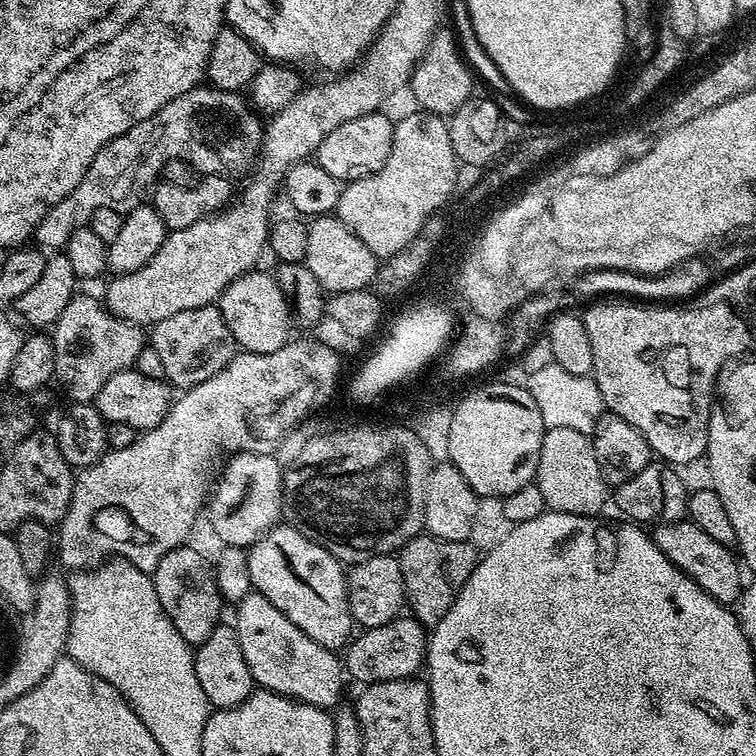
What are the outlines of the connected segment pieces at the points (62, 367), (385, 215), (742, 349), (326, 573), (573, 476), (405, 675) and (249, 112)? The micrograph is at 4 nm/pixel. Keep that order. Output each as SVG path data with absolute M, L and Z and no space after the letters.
M77 294L62 310L51 329L54 358L56 359L55 379L66 380L65 388L70 388L67 397L77 404L95 401L98 386L106 386L110 379L108 372L133 367L138 354L146 347L146 332L139 324L118 318L105 305L103 299Z
M415 110L395 121L386 166L366 178L349 180L340 189L335 215L377 258L398 254L400 245L419 228L420 221L444 196L453 199L458 161L450 142L448 120L433 112Z
M592 302L585 312L582 312L582 319L586 326L586 334L590 334L590 347L594 349L594 366L592 376L596 381L598 390L602 390L604 407L613 416L626 418L630 426L634 426L646 438L646 442L651 446L653 453L661 461L672 466L680 464L692 464L696 459L703 457L708 451L708 423L714 403L714 393L716 390L716 378L720 374L721 368L725 367L733 358L740 358L749 351L752 344L752 332L748 329L748 324L739 316L735 307L719 302L705 303L705 308L684 308L688 306L649 306L644 302Z
M280 522L253 542L247 553L253 589L270 598L302 634L314 638L318 646L333 650L343 649L353 639L345 569L321 544L306 538L291 524Z
M566 426L545 431L534 483L538 490L542 490L545 509L553 512L596 516L603 510L604 503L610 500L610 488L604 483L602 470L598 470L598 458L594 458L589 433L566 430Z
M401 614L395 620L386 622L386 626L363 629L347 645L342 656L342 663L347 675L351 679L353 676L360 686L390 682L391 680L407 680L415 677L419 673L416 672L419 668L421 671L426 660L427 650L428 636L425 625L411 615Z
M197 86L166 102L162 110L138 122L126 134L109 140L105 148L98 150L94 162L90 162L82 182L38 222L35 243L44 250L63 250L74 230L88 226L94 210L110 206L110 210L123 214L138 207L157 183L167 160L180 159L206 176L242 175L257 163L266 129L261 117L242 97L240 92Z

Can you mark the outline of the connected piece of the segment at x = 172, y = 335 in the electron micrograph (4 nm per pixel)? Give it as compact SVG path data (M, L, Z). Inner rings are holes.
M216 304L181 310L170 318L162 318L162 322L151 325L150 346L158 353L166 369L164 380L180 390L198 386L198 382L206 382L206 378L214 378L214 374L225 368L238 351L230 326L226 326Z

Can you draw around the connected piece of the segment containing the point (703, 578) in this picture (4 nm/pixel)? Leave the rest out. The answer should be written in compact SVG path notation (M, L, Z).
M687 518L677 520L675 524L655 525L654 539L658 550L662 550L662 554L666 554L666 558L670 558L674 566L678 566L678 570L682 570L694 582L698 582L698 586L706 590L706 594L713 596L719 604L732 606L740 599L742 568L729 545L714 542L710 534L698 530L698 526L694 526Z

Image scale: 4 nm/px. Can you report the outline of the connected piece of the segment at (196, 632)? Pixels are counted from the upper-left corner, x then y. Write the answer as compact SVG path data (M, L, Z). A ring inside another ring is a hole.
M181 546L170 550L170 554L166 554L162 562L158 562L151 578L156 585L158 602L162 602L162 610L166 610L170 622L174 622L174 630L182 634L187 644L195 646L206 642L206 638L210 638L210 630L214 630L221 623L222 601L213 561L188 547Z

